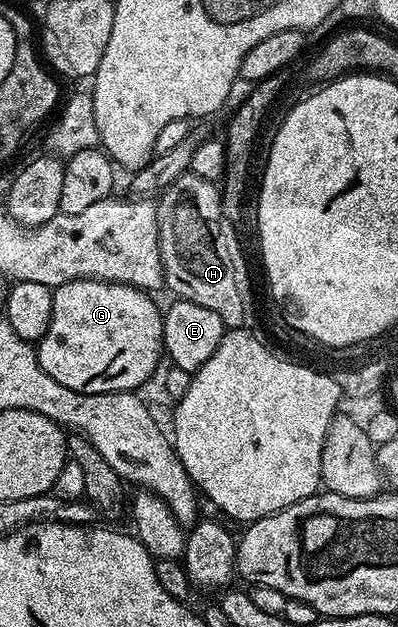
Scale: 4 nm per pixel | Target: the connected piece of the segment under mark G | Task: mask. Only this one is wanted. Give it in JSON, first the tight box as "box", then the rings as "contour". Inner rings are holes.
{"box":[35,279,164,393],"contour":[[[80,279],[79,281],[67,281],[63,285],[53,288],[53,308],[51,309],[51,325],[47,325],[47,333],[38,339],[35,346],[37,348],[37,360],[47,373],[47,377],[55,377],[59,385],[71,389],[75,393],[111,393],[112,391],[136,392],[148,384],[149,379],[156,371],[162,354],[162,343],[164,341],[164,321],[162,308],[157,308],[152,303],[150,296],[146,292],[140,291],[138,287],[128,287],[125,283],[104,283],[101,279]]]}

